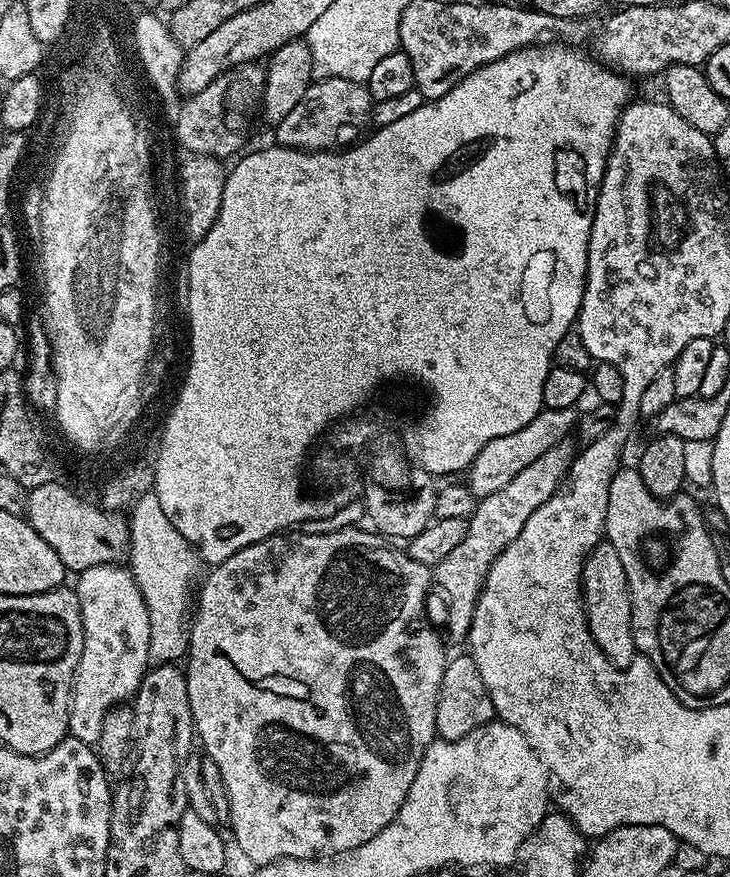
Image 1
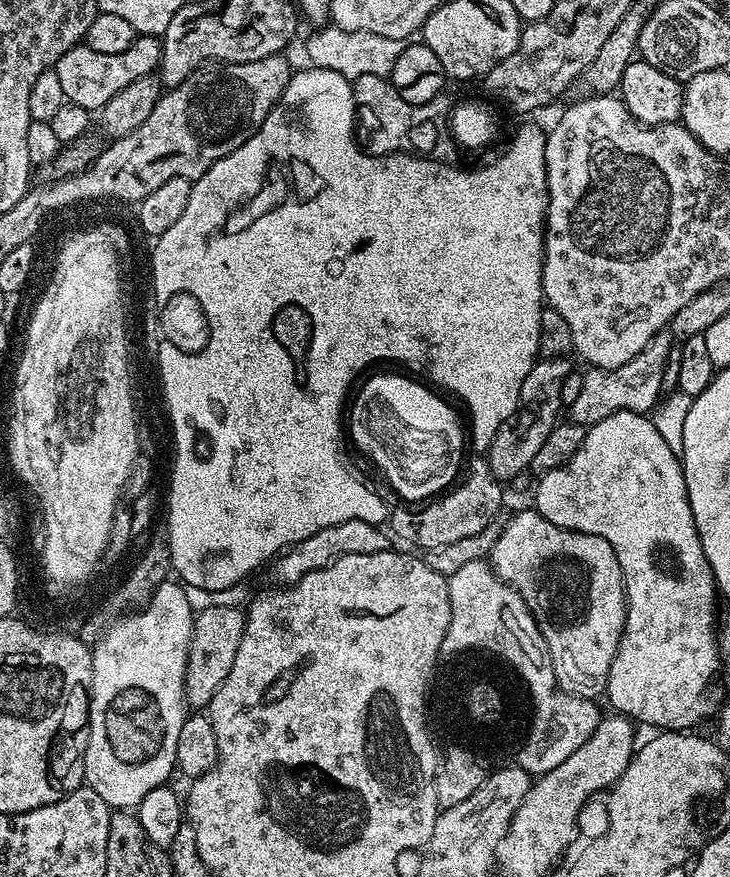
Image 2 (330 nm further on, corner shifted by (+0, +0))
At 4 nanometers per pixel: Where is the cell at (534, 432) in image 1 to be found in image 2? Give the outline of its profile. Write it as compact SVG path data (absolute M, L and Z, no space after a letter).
M665 330L642 349L630 362L617 368L592 368L583 373L582 394L574 398L570 406L571 423L591 426L602 422L602 418L610 418L618 410L651 413L661 399L663 371L666 369L667 355L674 343L671 331Z

